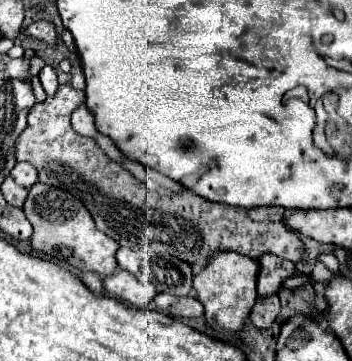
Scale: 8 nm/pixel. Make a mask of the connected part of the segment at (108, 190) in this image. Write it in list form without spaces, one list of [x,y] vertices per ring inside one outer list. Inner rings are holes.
[[[64,83],[54,95],[46,97],[46,101],[36,103],[30,109],[28,127],[16,141],[16,159],[32,163],[38,169],[40,183],[70,187],[70,193],[90,211],[96,227],[116,239],[120,247],[140,249],[154,243],[156,253],[180,259],[188,263],[192,271],[206,267],[214,251],[236,251],[250,259],[260,259],[264,253],[270,253],[292,263],[304,259],[306,245],[284,225],[284,207],[246,211],[242,207],[206,201],[190,191],[170,193],[170,189],[160,185],[156,185],[156,195],[152,195],[146,183],[130,175],[120,163],[110,161],[92,137],[82,137],[72,129],[70,117],[84,103],[84,97],[84,91]]]

